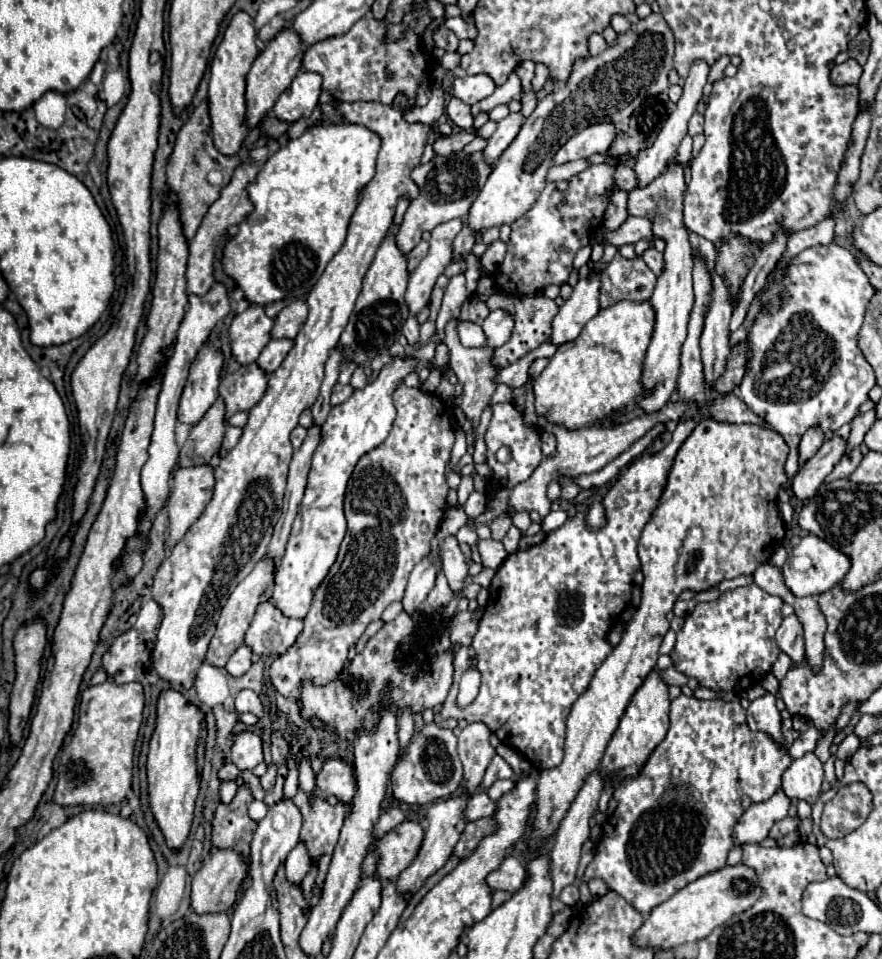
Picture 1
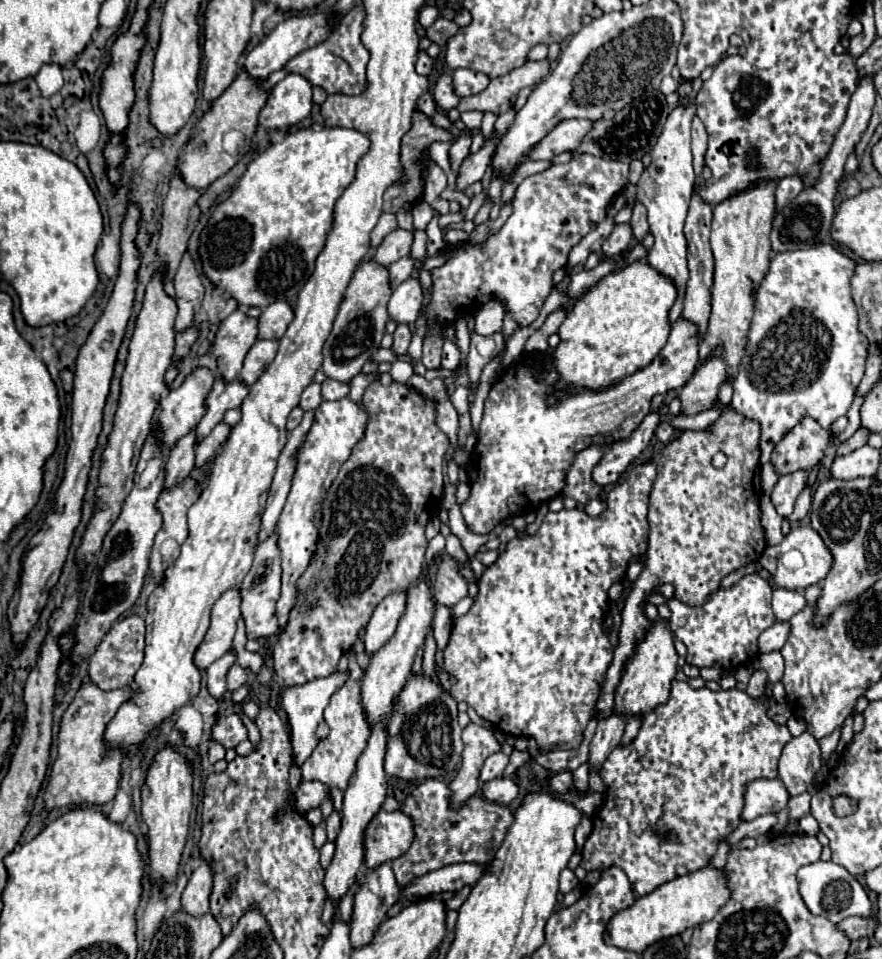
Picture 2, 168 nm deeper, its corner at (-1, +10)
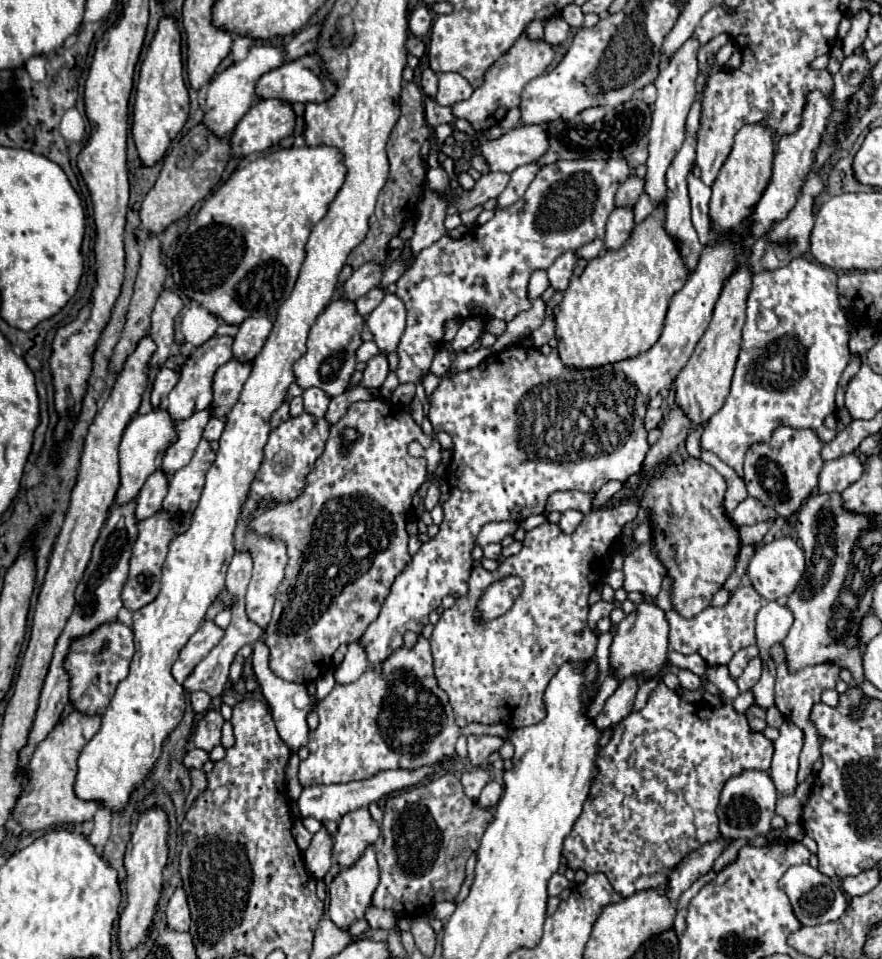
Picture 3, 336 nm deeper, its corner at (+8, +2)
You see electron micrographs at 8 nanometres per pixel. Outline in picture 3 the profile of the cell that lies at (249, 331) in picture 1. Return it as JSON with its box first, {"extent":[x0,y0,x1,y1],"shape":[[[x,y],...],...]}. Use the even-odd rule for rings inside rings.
{"extent":[167,336,233,422],"shape":[[[213,336],[211,340],[207,340],[203,346],[199,346],[189,356],[189,362],[181,370],[181,378],[179,378],[177,386],[167,396],[167,410],[173,420],[177,420],[177,422],[185,420],[193,412],[203,410],[211,404],[211,400],[213,400],[213,372],[217,372],[217,368],[221,364],[229,362],[231,358],[233,358],[233,338],[231,336]]]}

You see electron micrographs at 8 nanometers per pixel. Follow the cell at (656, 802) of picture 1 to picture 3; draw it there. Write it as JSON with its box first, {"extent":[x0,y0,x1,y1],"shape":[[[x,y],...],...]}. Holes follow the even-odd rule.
{"extent":[563,680,773,896],"shape":[[[659,680],[645,708],[617,724],[607,746],[599,750],[597,776],[593,778],[589,800],[585,800],[583,814],[563,846],[569,868],[585,870],[587,874],[603,872],[621,896],[667,884],[669,874],[687,854],[721,836],[715,810],[725,782],[745,770],[767,772],[771,758],[773,742],[765,734],[753,732],[745,714],[737,712],[729,700],[721,706],[683,702],[675,690],[669,690]]]}

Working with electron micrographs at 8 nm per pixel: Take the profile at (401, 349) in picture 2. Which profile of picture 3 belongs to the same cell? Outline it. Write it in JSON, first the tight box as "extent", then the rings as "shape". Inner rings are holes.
{"extent":[361,352,389,390],"shape":[[[381,352],[381,354],[377,354],[375,358],[371,358],[371,360],[369,360],[369,364],[367,364],[365,372],[363,372],[361,384],[363,384],[363,386],[367,386],[367,388],[377,390],[377,388],[381,388],[381,384],[385,382],[387,374],[389,374],[387,354],[385,354],[385,352]]]}

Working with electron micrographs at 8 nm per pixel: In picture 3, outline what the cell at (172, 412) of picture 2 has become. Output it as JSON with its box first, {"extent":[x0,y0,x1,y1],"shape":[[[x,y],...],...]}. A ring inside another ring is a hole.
{"extent":[115,408,177,504],"shape":[[[155,408],[149,414],[137,416],[129,422],[123,440],[121,440],[121,448],[119,448],[119,458],[121,458],[121,486],[117,492],[115,502],[123,504],[133,500],[141,486],[145,484],[145,480],[149,478],[149,474],[153,474],[157,468],[161,468],[161,456],[165,456],[165,448],[169,448],[169,444],[173,444],[173,440],[177,440],[177,424],[173,424],[173,420],[169,420],[169,412]]]}

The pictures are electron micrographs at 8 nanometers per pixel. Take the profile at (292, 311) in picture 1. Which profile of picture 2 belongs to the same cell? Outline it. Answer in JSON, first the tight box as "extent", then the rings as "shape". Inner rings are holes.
{"extent":[258,302,294,340],"shape":[[[274,302],[268,308],[262,310],[260,318],[258,318],[258,338],[266,340],[280,340],[286,332],[286,324],[290,324],[290,320],[294,318],[294,310],[288,302]]]}

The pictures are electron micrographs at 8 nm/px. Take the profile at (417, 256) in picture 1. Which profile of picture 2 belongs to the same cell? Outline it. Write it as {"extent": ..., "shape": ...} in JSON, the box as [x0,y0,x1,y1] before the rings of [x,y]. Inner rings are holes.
{"extent":[388,256,414,288],"shape":[[[406,256],[406,258],[402,258],[402,260],[394,262],[394,264],[390,264],[390,268],[388,268],[388,272],[390,272],[390,286],[396,288],[400,282],[408,280],[410,274],[412,274],[412,270],[414,270],[414,260],[410,256]]]}

